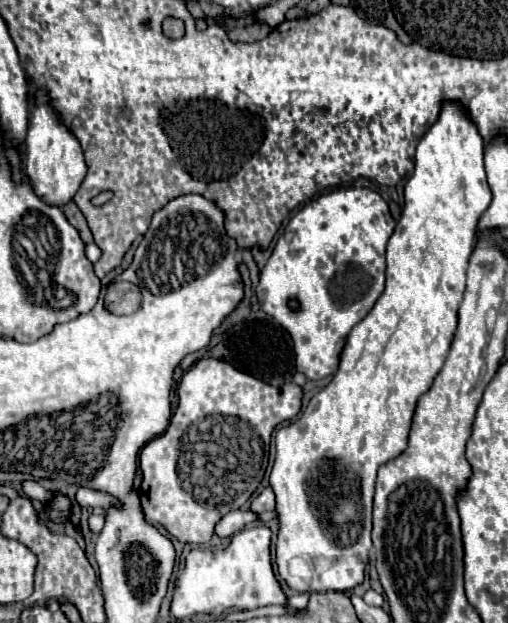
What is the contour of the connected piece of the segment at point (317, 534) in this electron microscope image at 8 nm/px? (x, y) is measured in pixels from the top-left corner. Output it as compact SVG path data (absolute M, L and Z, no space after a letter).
M445 100L445 102L441 102L437 122L423 134L423 138L417 144L415 156L413 156L413 172L405 184L405 208L403 208L401 218L397 222L399 232L393 232L389 242L387 242L385 292L381 294L381 298L377 300L373 310L349 332L347 342L341 350L341 356L339 356L339 368L337 368L333 380L309 400L305 412L295 422L297 430L291 430L291 426L287 426L287 428L277 430L277 436L275 436L277 454L275 454L275 464L273 464L273 470L269 476L271 488L277 496L277 512L279 512L279 522L281 522L275 554L277 554L277 568L279 568L281 578L297 592L321 592L321 590L343 592L343 590L355 588L357 584L363 582L365 566L369 562L369 548L371 548L371 504L373 504L377 468L405 450L411 422L413 422L413 414L417 408L417 400L421 398L421 394L425 394L425 390L429 390L429 386L433 384L433 378L439 374L439 370L445 362L445 354L449 352L453 334L457 330L457 310L459 310L459 304L461 304L461 298L465 292L465 272L467 272L469 256L471 256L471 250L475 244L475 226L489 204L491 204L491 190L487 186L485 168L483 168L483 138L475 126L473 118L469 118L467 108L461 102Z

